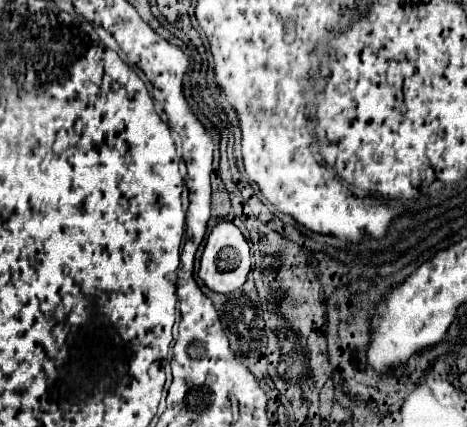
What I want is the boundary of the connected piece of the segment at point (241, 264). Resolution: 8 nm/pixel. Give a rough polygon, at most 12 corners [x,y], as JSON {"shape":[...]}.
{"shape":[[234,223],[214,225],[198,277],[216,293],[236,291],[252,269]]}

